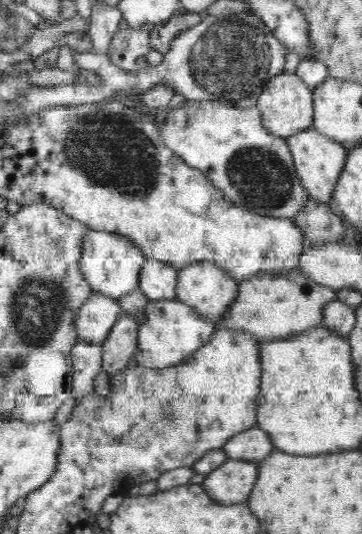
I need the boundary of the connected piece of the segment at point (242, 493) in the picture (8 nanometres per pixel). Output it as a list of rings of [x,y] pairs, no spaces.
[[[228,458],[207,475],[203,484],[217,501],[246,501],[257,481],[259,465],[248,458]]]

